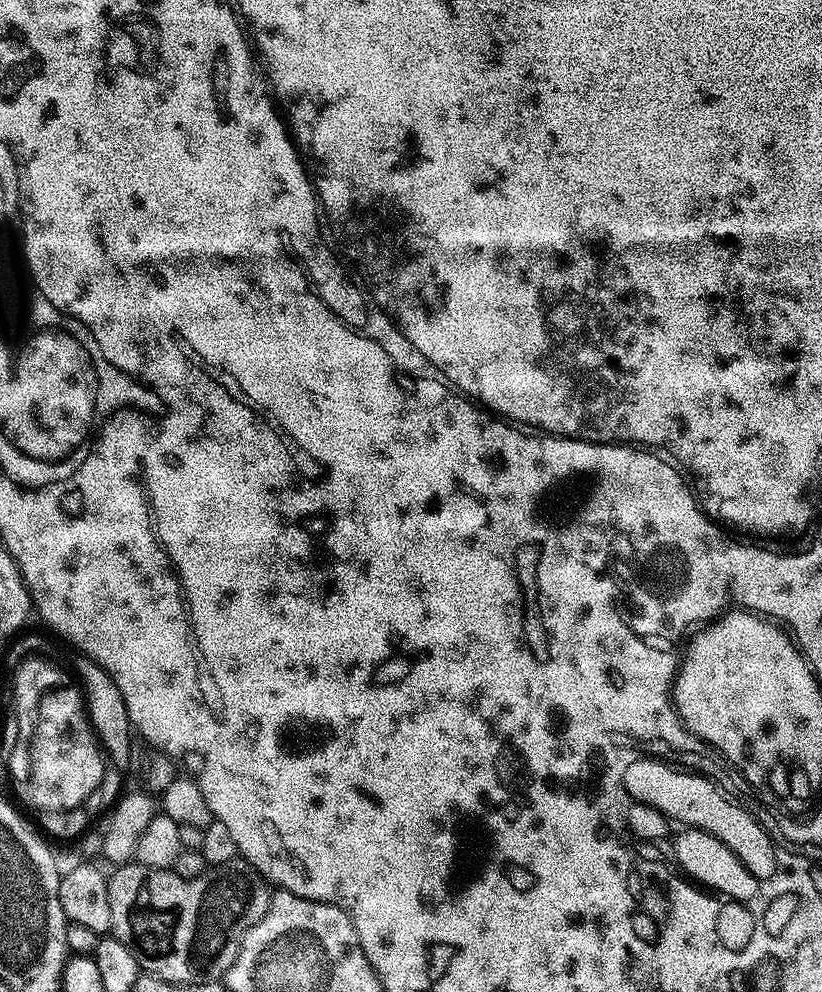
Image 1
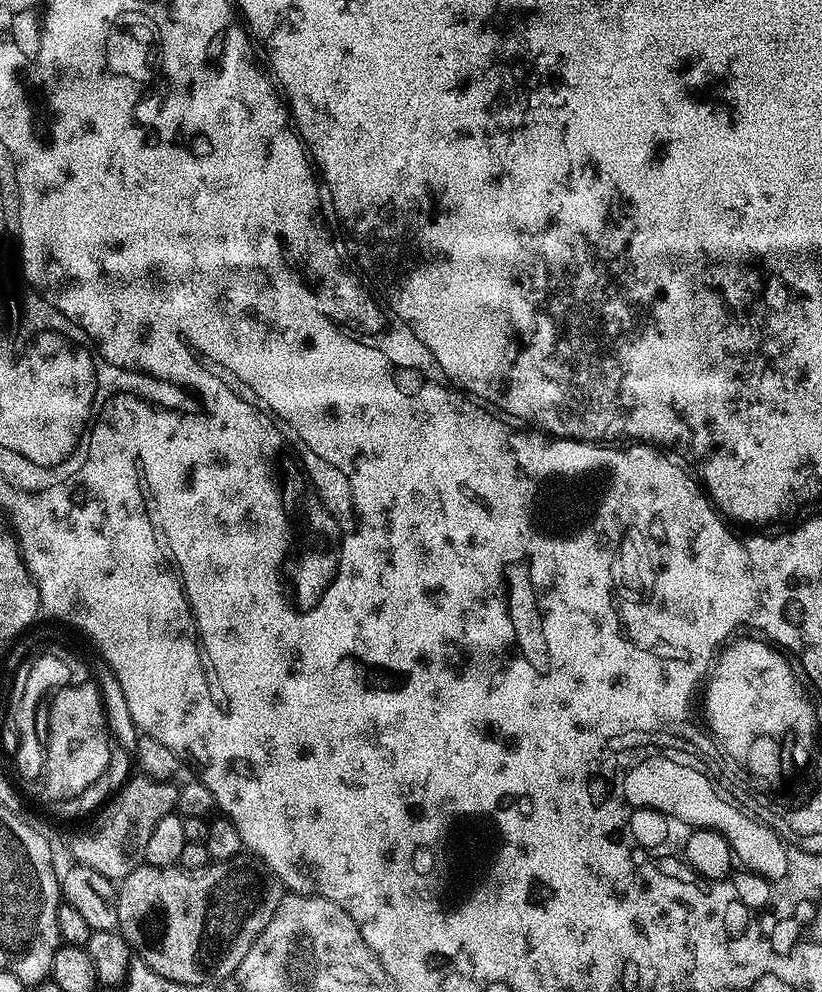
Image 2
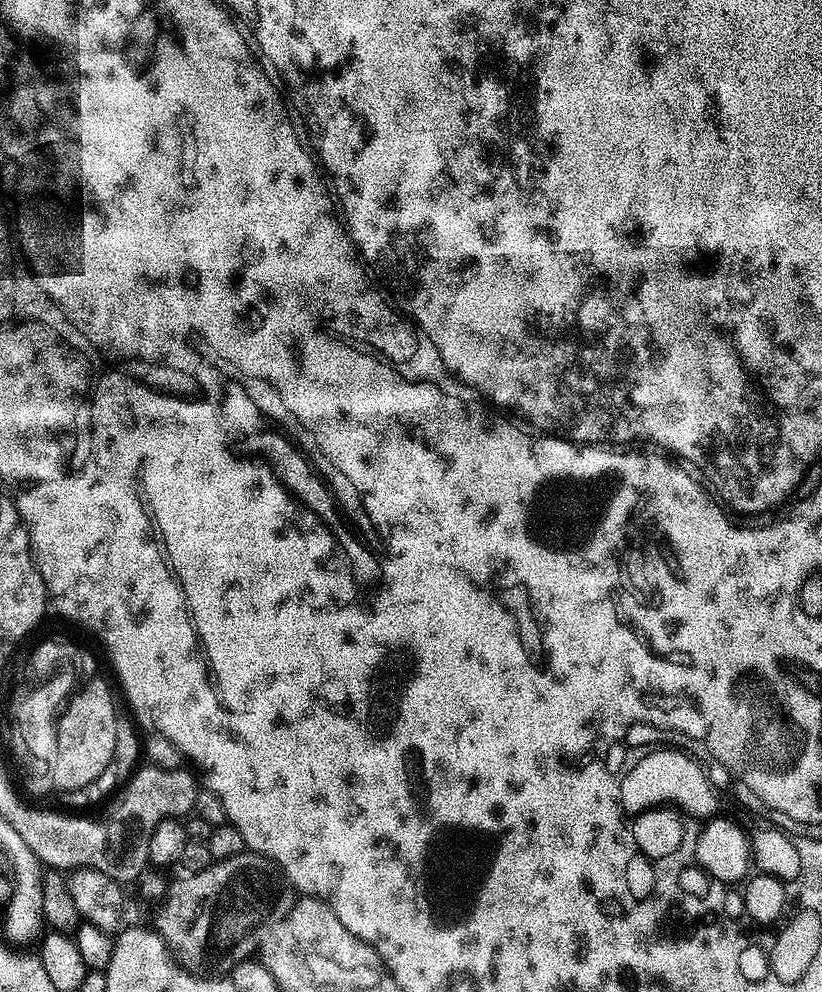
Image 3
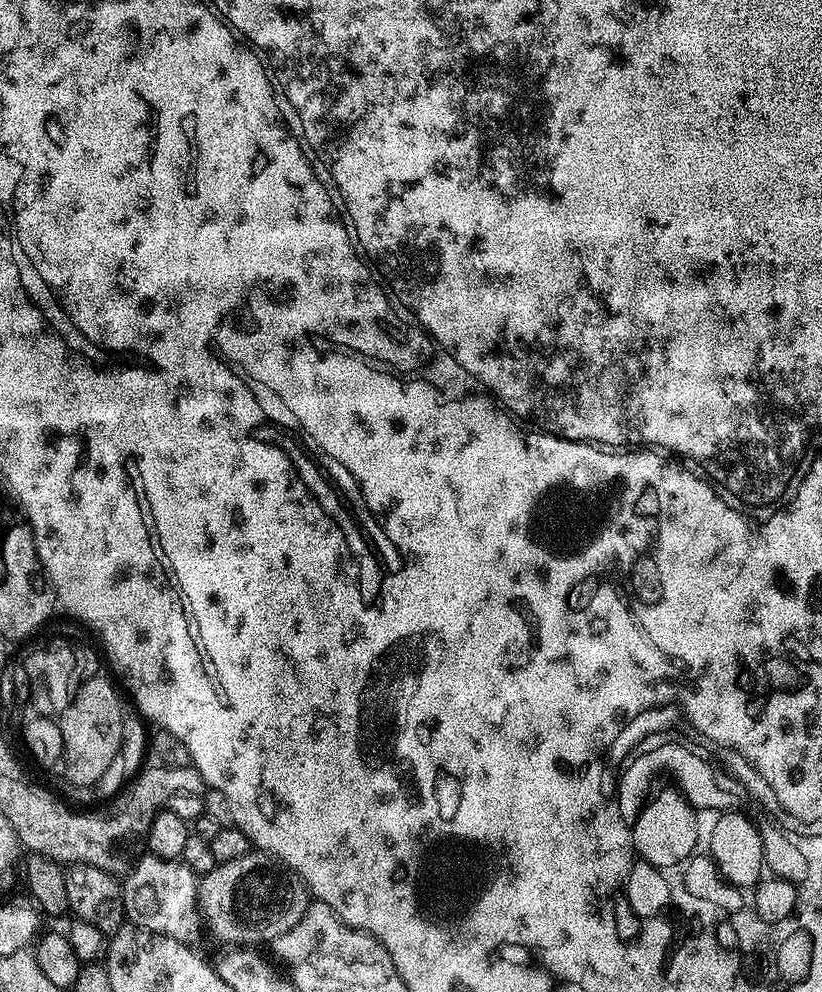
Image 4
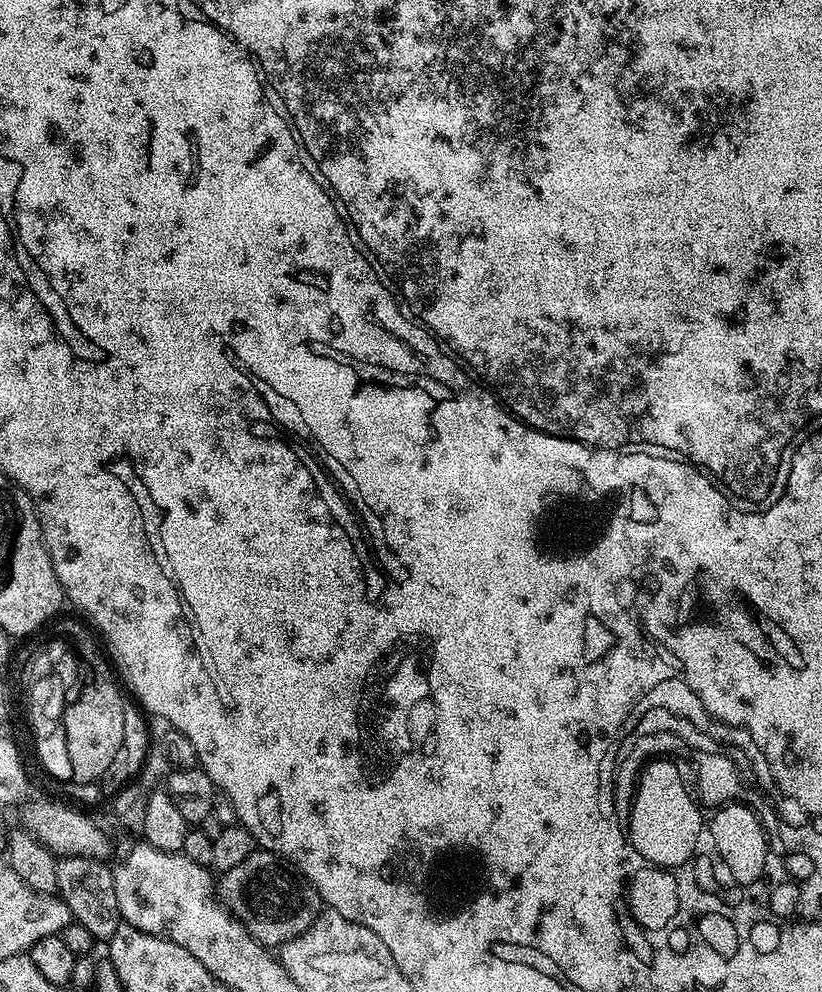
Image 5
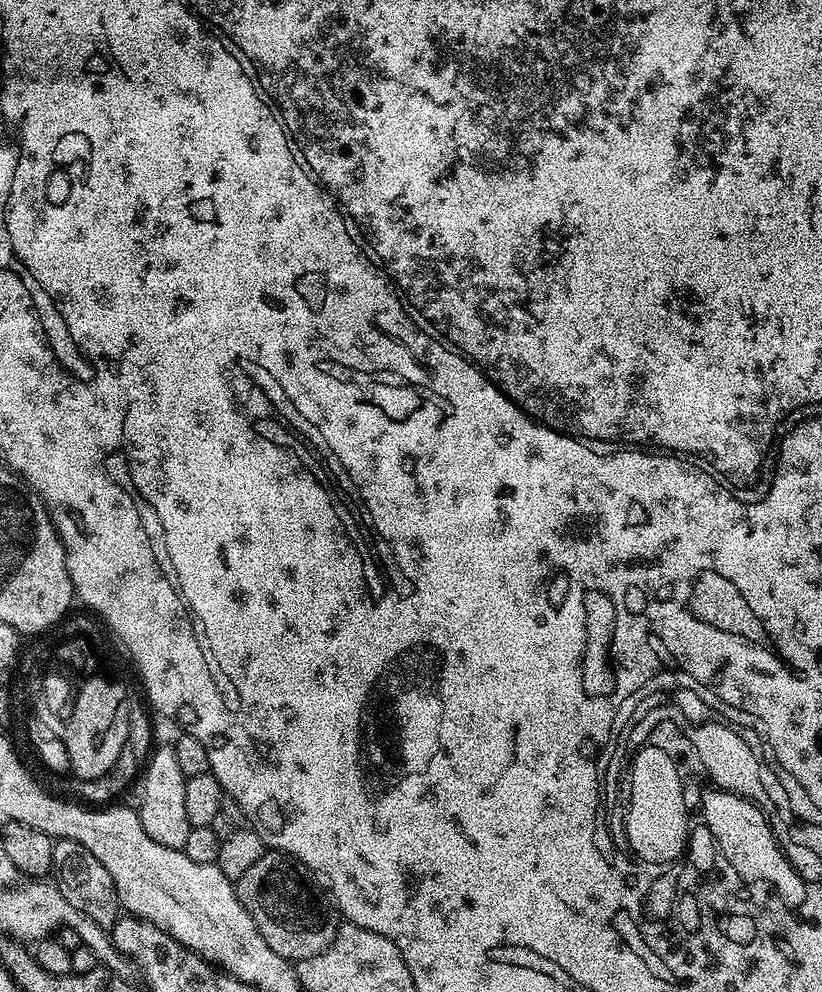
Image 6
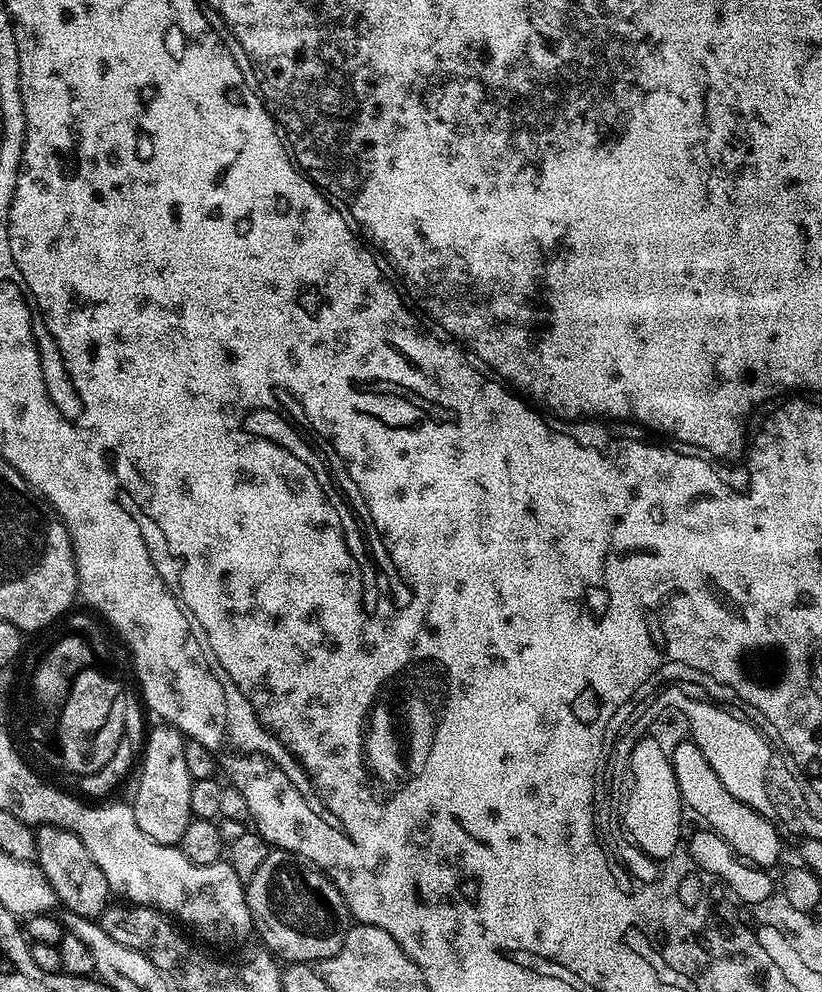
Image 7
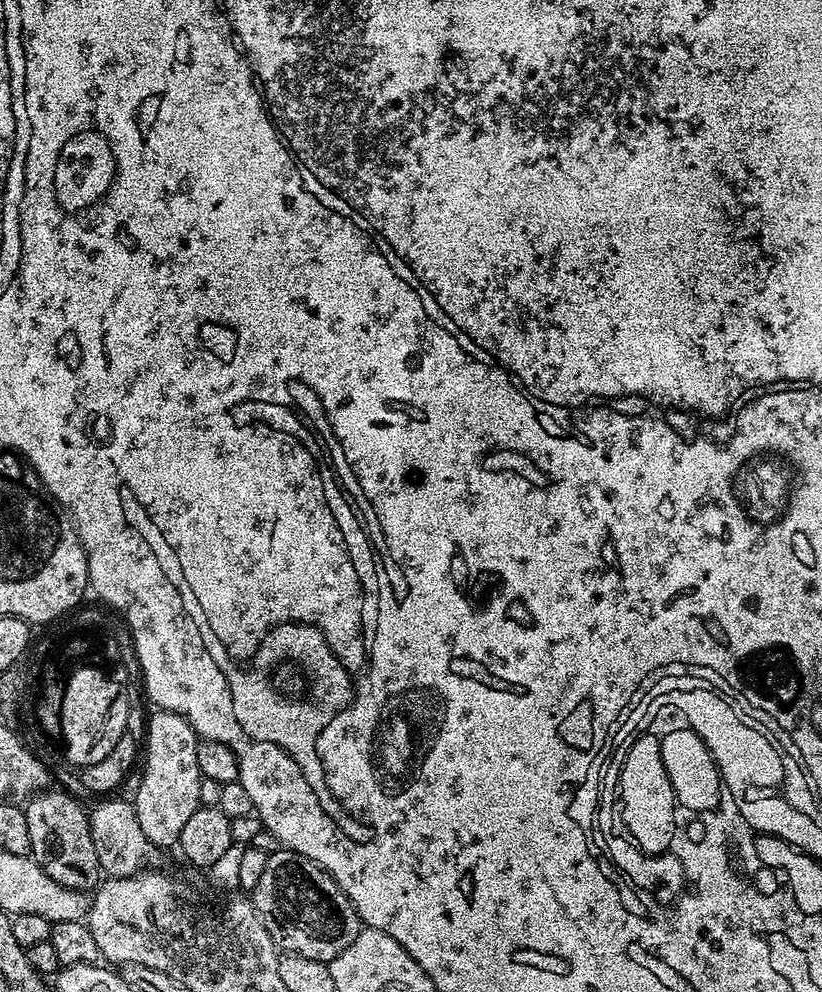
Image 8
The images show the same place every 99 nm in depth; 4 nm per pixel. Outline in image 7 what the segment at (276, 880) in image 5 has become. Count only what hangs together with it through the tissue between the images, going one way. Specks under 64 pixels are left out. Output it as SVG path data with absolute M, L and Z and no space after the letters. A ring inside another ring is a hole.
M272 850L266 862L258 866L254 878L246 882L246 891L255 935L260 935L264 939L263 947L281 961L293 964L319 962L342 950L342 942L346 942L350 927L350 913L342 894L319 868L307 862L299 864L283 850Z

